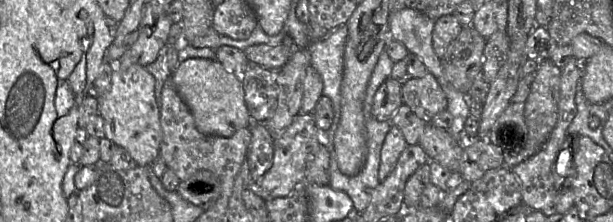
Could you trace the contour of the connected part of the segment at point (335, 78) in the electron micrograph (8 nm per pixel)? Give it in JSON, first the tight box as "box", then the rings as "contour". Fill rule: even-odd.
{"box":[308,25,347,138],"contour":[[[347,25],[329,32],[325,38],[308,45],[310,65],[318,72],[323,83],[322,94],[332,102],[333,120],[326,131],[327,138],[334,137],[341,114],[341,83],[344,69],[344,52],[347,42]]]}

